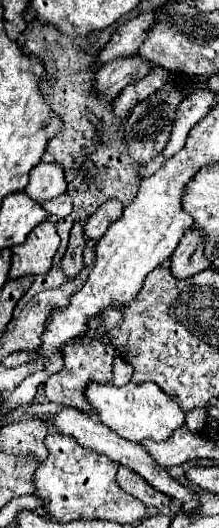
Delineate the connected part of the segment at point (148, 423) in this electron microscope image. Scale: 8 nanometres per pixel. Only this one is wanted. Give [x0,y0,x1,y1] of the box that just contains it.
[84,382,184,442]

